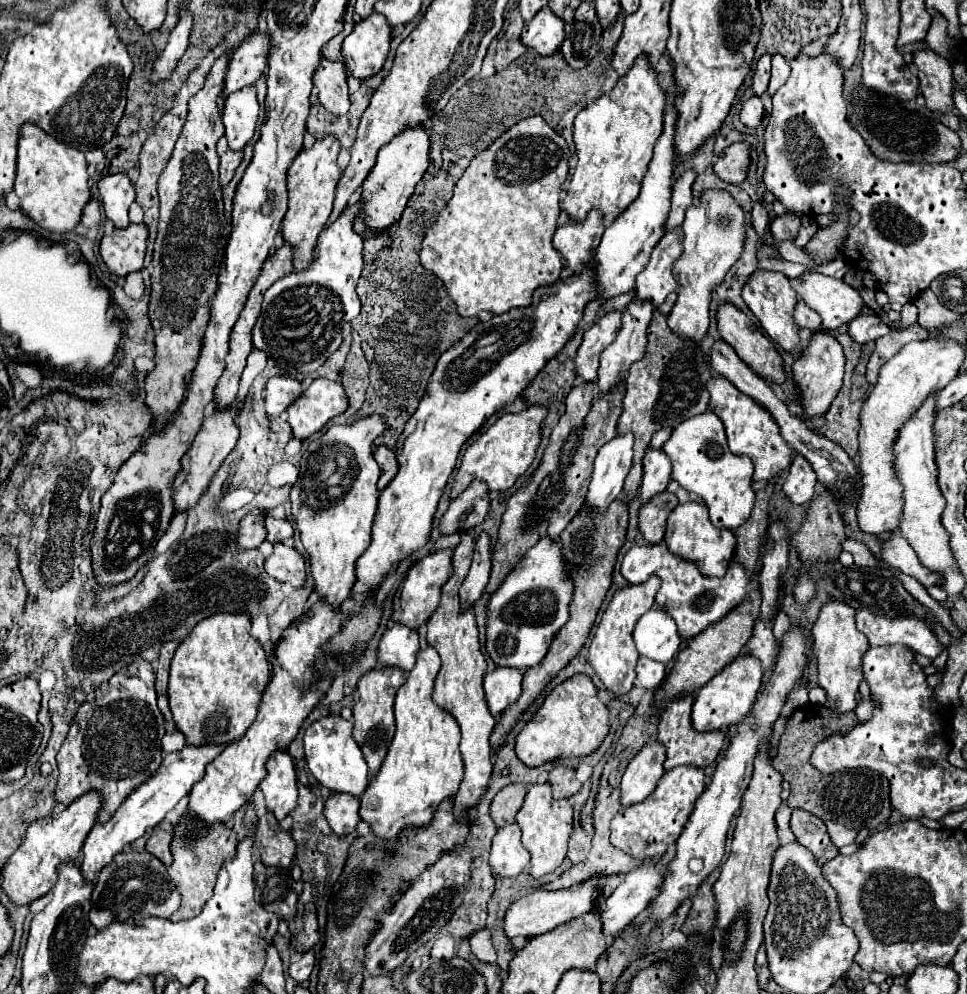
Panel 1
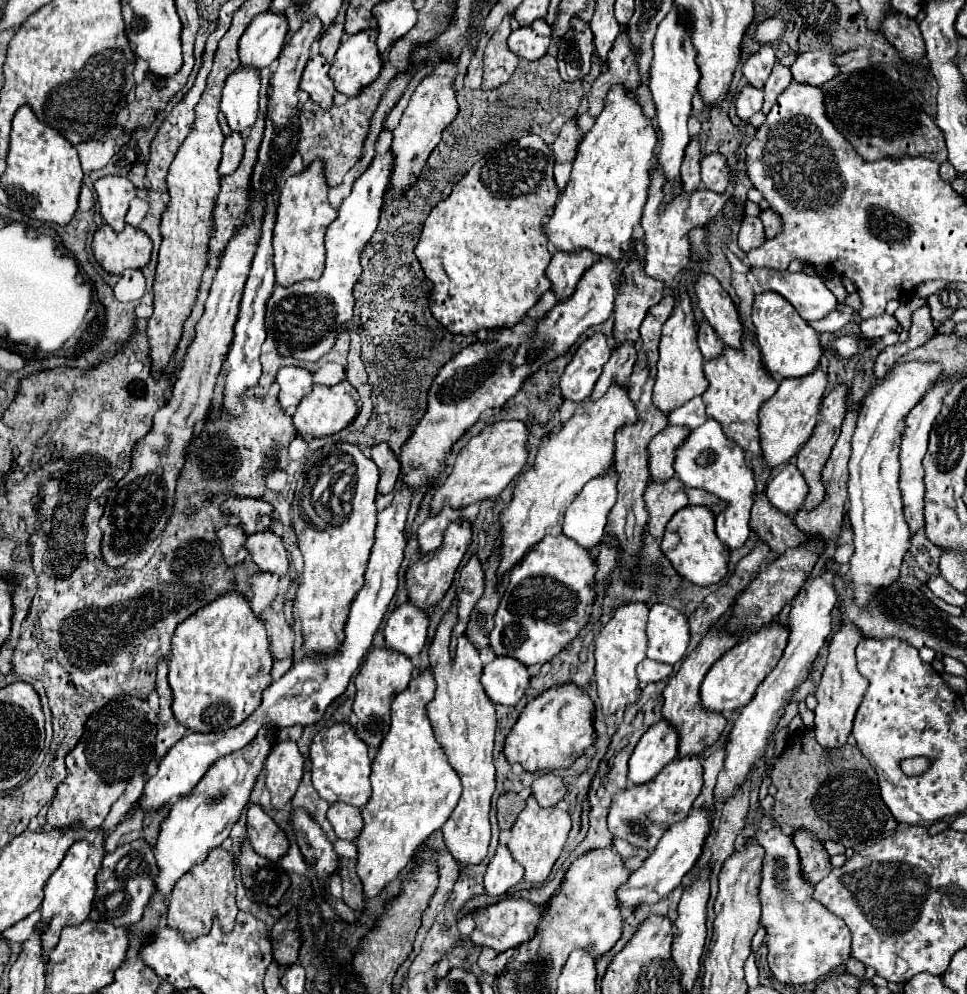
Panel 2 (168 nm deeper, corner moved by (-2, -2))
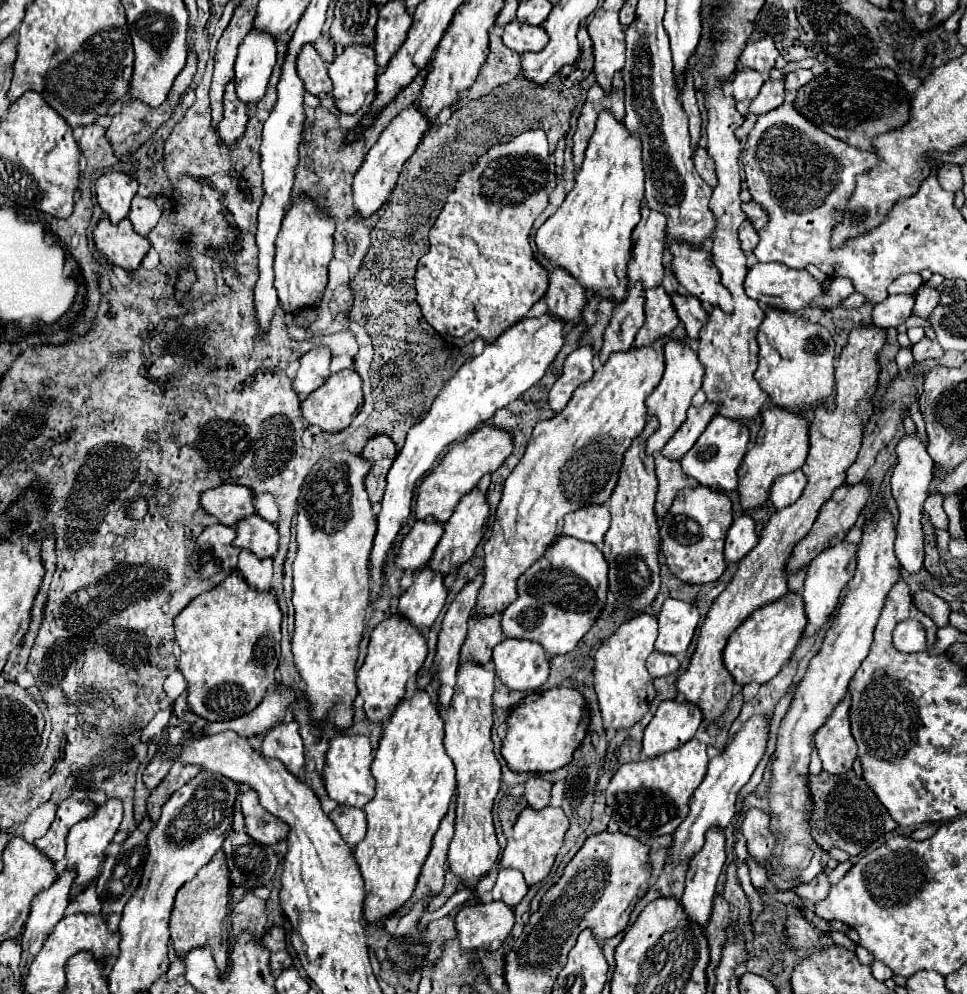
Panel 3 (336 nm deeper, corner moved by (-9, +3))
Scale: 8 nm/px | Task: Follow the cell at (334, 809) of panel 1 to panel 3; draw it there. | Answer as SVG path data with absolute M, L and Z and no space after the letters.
M338 805L332 813L330 813L330 819L332 823L336 825L336 829L340 831L342 839L350 845L350 847L356 847L364 833L366 833L366 817L364 817L364 811L358 809L358 807L344 807L344 805Z

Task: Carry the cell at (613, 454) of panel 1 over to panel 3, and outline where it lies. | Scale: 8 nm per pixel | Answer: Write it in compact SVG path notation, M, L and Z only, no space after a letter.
M608 503L584 505L568 517L564 517L564 535L570 535L580 541L588 541L594 545L602 545L602 539L610 527L610 507Z

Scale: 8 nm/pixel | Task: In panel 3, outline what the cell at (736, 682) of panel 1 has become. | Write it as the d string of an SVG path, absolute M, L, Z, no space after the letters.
M786 593L778 601L760 607L756 613L752 613L728 639L728 645L724 649L724 667L732 675L736 685L748 685L748 683L768 683L772 677L776 677L782 669L782 665L792 657L796 643L802 637L806 625L804 615L804 601L800 593Z

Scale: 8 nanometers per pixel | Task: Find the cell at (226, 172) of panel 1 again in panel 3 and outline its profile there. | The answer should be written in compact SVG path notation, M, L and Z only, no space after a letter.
M230 81L224 93L224 119L220 121L220 129L218 129L220 139L226 145L238 143L246 131L246 123L248 123L248 107L236 101L236 91Z

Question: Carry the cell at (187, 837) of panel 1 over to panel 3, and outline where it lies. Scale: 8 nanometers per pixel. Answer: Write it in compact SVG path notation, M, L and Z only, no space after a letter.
M220 849L216 857L200 869L200 873L184 883L176 895L174 911L170 917L170 933L172 933L172 947L182 957L188 953L188 949L200 947L200 945L212 945L214 949L214 961L220 971L226 971L228 967L228 927L230 927L230 911L228 911L228 891L232 887L230 871L226 865L226 855Z

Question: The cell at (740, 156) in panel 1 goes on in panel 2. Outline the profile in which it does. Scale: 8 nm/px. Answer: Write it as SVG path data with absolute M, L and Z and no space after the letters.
M713 152L701 158L701 182L705 184L705 188L717 194L723 194L725 186L729 184L729 176L731 176L731 170L725 164L725 158L721 154Z

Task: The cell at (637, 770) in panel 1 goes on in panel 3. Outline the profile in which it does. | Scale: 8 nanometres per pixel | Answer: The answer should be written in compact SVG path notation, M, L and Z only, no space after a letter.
M672 699L660 703L654 719L648 723L642 741L642 755L646 759L658 757L694 739L696 729L702 723L702 713L696 705Z

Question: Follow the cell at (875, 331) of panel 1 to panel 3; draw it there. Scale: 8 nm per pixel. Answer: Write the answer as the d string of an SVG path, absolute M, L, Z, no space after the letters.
M890 295L884 303L876 305L872 311L872 321L880 329L892 329L902 325L912 313L914 297L912 295Z

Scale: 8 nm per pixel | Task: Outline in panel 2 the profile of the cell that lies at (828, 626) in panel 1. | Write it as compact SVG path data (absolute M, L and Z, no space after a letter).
M843 624L841 630L837 630L833 634L831 644L829 644L827 664L823 668L823 676L821 676L821 682L815 692L817 708L815 708L815 728L813 728L817 742L825 750L837 750L847 744L857 706L861 704L861 698L867 690L867 682L855 666L855 648L857 648L859 640L861 640L859 630L855 626Z

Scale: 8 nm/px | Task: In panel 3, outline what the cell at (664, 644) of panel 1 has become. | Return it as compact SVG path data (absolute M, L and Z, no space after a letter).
M666 599L658 613L658 625L660 635L656 639L656 651L670 655L684 653L698 625L698 609L692 603Z

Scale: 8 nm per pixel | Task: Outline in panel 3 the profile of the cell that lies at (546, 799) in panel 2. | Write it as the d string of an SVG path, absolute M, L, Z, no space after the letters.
M532 777L526 781L526 791L524 797L530 807L534 809L544 809L550 803L550 791L552 791L552 781L544 777Z

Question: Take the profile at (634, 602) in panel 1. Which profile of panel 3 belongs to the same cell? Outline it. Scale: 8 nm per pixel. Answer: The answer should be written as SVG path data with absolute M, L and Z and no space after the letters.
M642 613L618 627L610 639L602 643L596 651L594 665L594 689L598 693L598 705L602 711L606 729L626 729L644 717L648 711L656 691L652 685L652 677L646 671L646 657L654 651L654 641L658 637L658 621L654 615Z

